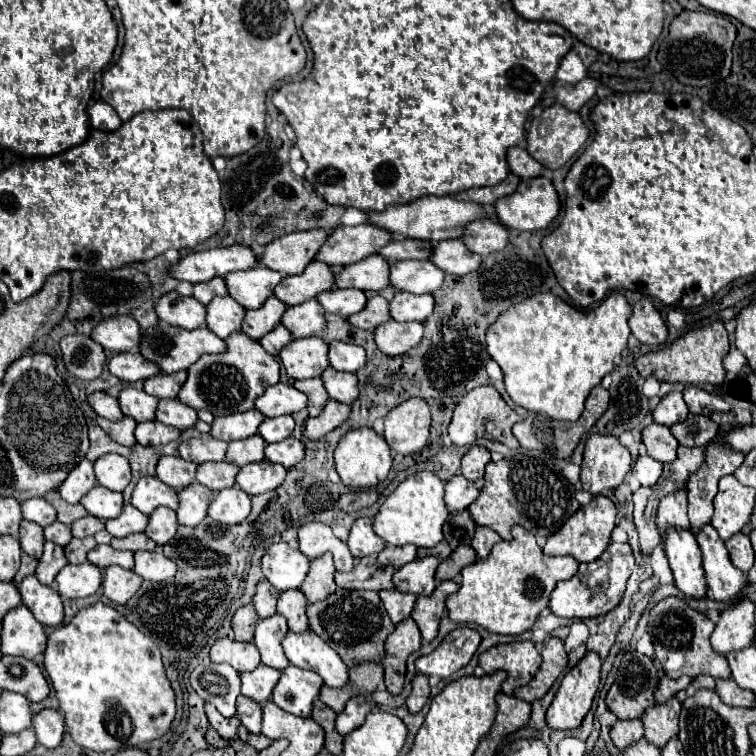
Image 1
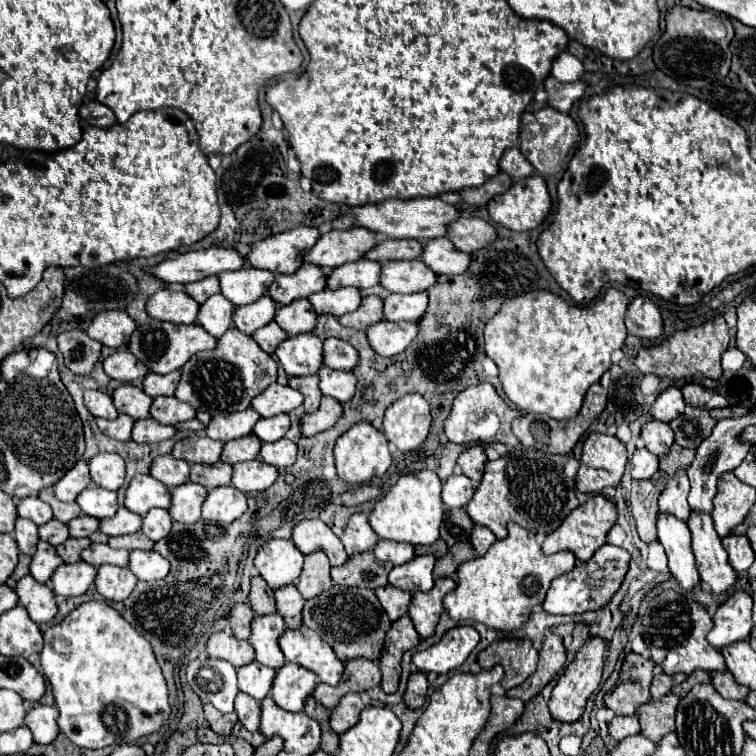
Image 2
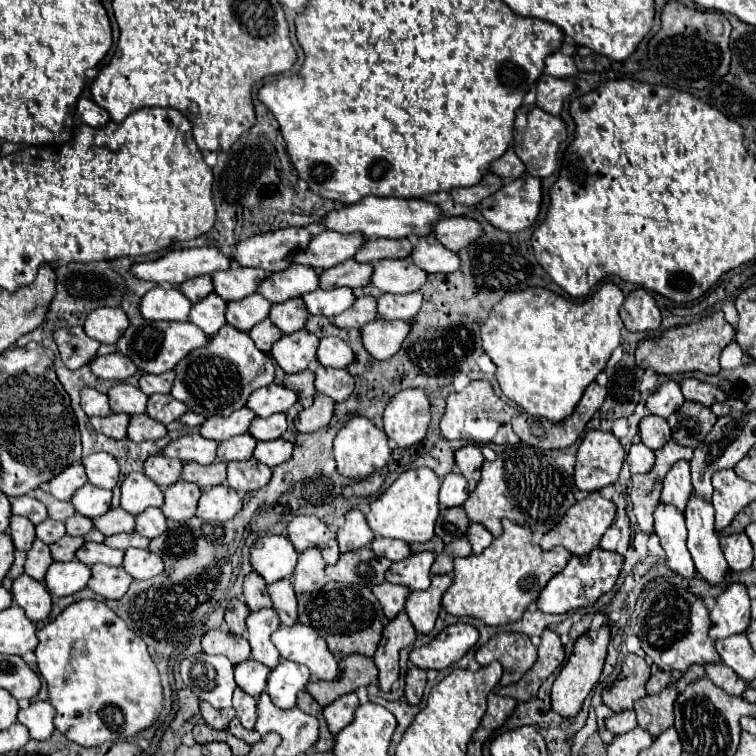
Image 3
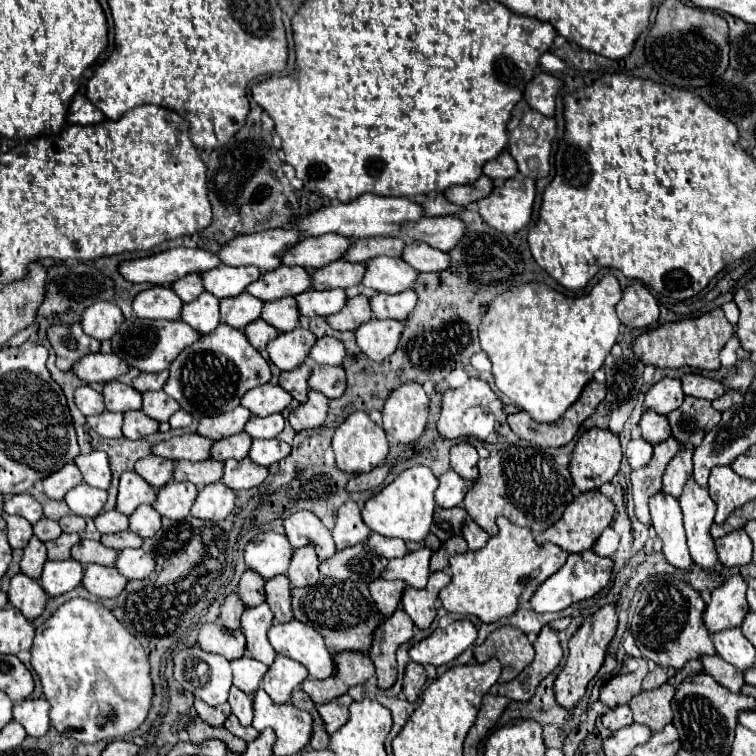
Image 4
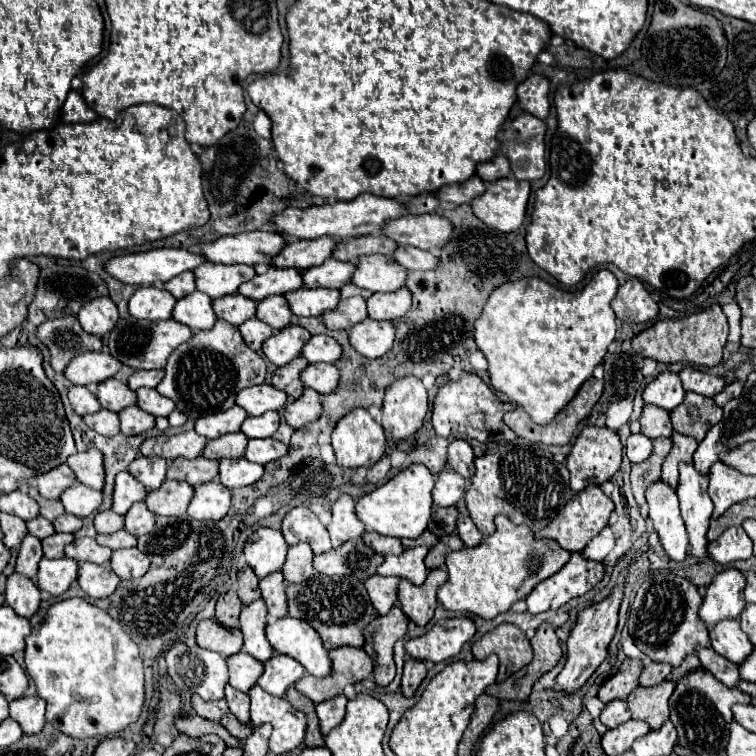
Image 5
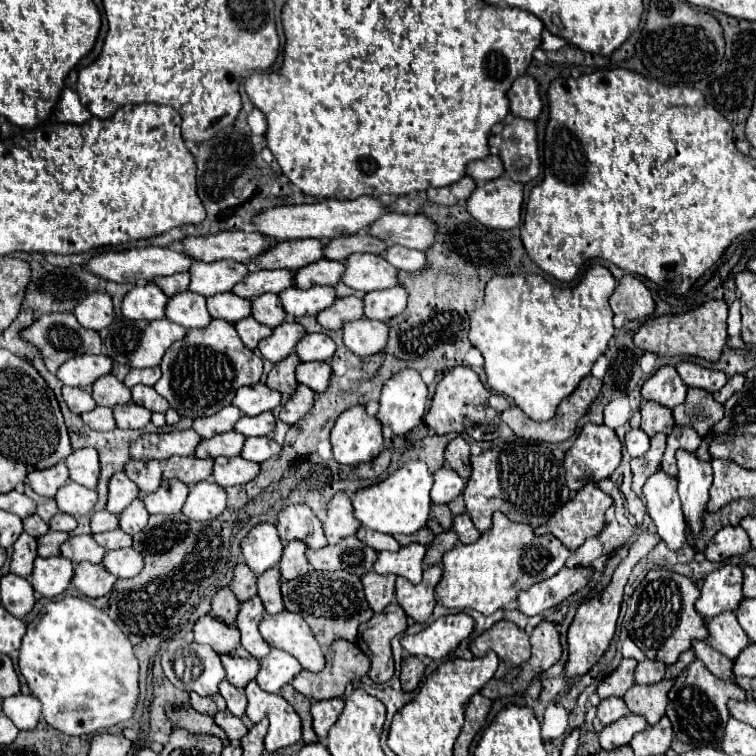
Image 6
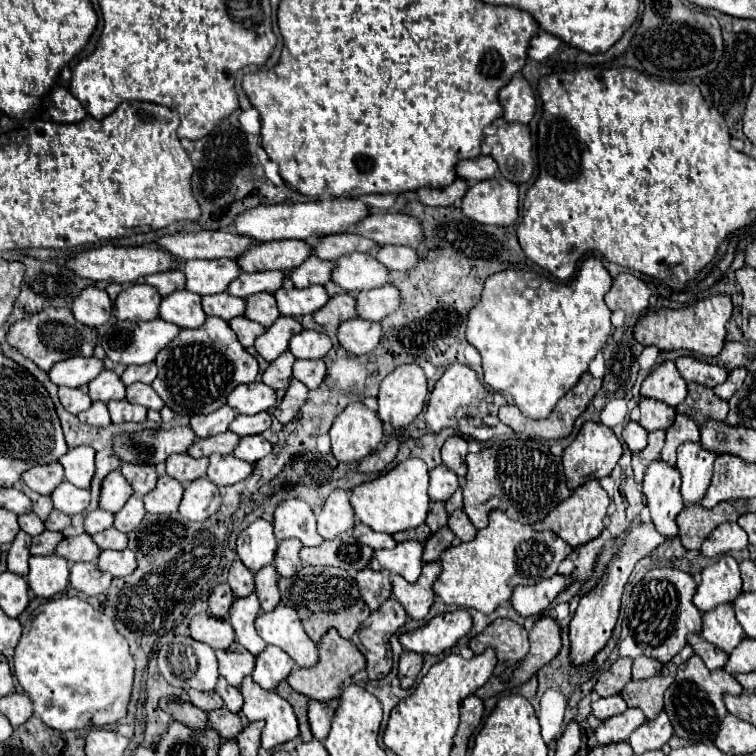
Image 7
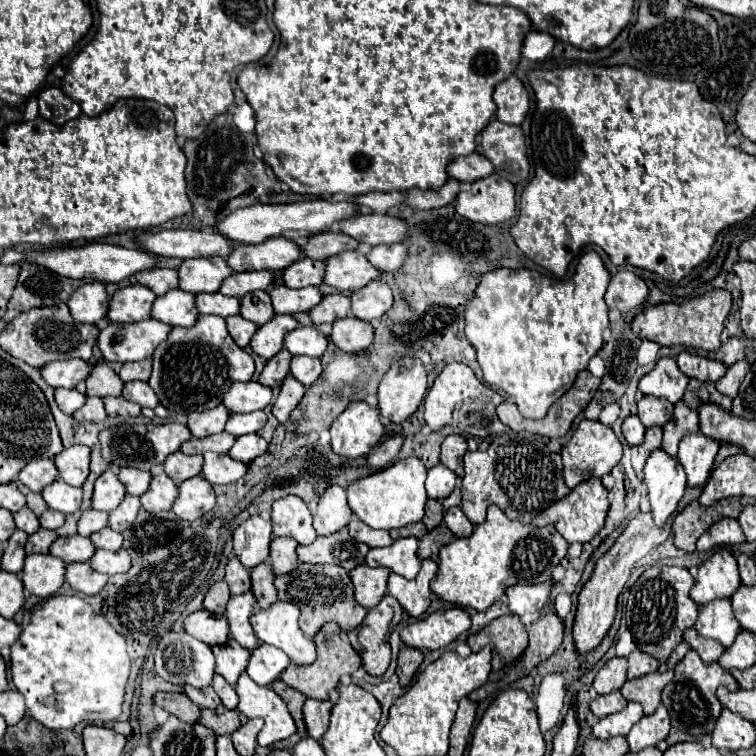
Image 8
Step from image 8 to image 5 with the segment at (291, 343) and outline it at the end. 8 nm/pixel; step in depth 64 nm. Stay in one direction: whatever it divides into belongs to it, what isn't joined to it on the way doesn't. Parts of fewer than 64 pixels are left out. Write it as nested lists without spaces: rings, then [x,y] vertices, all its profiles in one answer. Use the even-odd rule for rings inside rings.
[[[324,334],[312,336],[312,340],[308,340],[302,352],[302,356],[312,364],[314,362],[334,364],[340,360],[340,354],[342,354],[342,346],[332,336],[324,336]]]

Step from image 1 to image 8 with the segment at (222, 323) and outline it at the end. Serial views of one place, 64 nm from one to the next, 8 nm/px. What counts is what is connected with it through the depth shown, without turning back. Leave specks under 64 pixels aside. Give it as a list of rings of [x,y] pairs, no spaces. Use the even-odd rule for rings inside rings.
[[[172,290],[164,296],[158,296],[152,308],[152,318],[166,322],[170,326],[192,326],[198,320],[196,296],[184,290]]]

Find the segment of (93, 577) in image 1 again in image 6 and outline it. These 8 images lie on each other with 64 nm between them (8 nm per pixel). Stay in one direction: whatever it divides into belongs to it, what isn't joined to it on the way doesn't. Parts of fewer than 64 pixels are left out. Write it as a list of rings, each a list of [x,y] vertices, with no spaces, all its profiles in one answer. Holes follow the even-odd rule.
[[[52,556],[52,558],[36,558],[30,580],[36,592],[40,592],[46,598],[54,598],[68,588],[72,576],[74,576],[72,560],[64,556]]]

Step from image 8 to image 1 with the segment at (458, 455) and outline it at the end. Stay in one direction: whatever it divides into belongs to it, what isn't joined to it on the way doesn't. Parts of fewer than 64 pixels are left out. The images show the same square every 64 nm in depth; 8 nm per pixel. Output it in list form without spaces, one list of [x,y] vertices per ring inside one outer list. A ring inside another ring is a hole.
[[[472,446],[462,458],[462,476],[476,482],[484,478],[484,468],[490,462],[490,452],[482,446]]]

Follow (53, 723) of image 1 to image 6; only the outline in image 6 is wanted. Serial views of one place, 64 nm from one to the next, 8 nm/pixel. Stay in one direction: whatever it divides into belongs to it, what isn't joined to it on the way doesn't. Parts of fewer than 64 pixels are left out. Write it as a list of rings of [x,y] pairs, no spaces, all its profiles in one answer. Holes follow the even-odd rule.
[[[12,696],[4,702],[4,714],[18,726],[18,730],[32,730],[40,722],[40,700],[34,696]]]

